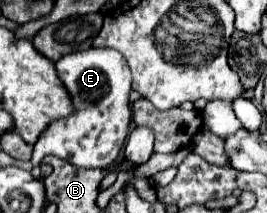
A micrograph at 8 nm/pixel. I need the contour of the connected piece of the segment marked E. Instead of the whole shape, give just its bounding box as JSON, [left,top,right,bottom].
[31,47,132,180]

